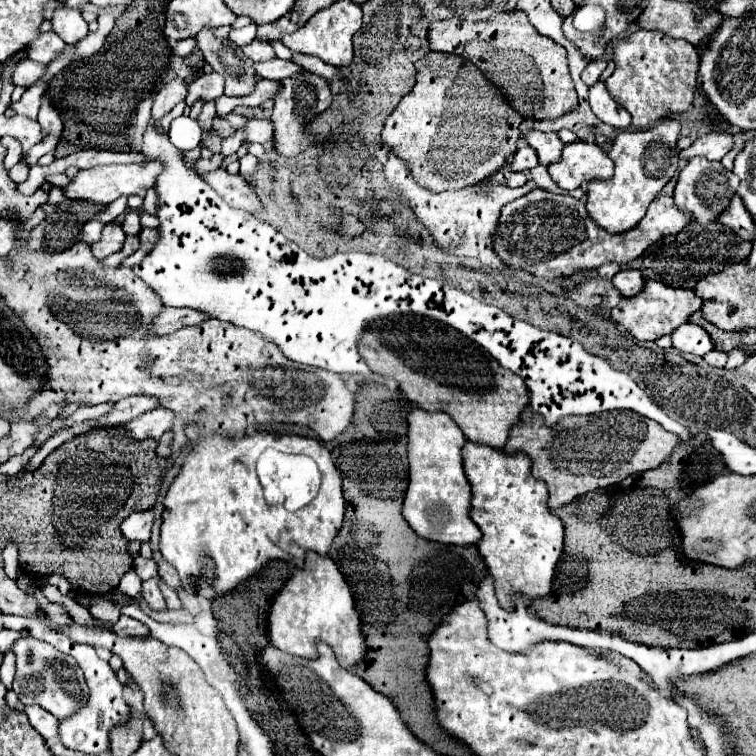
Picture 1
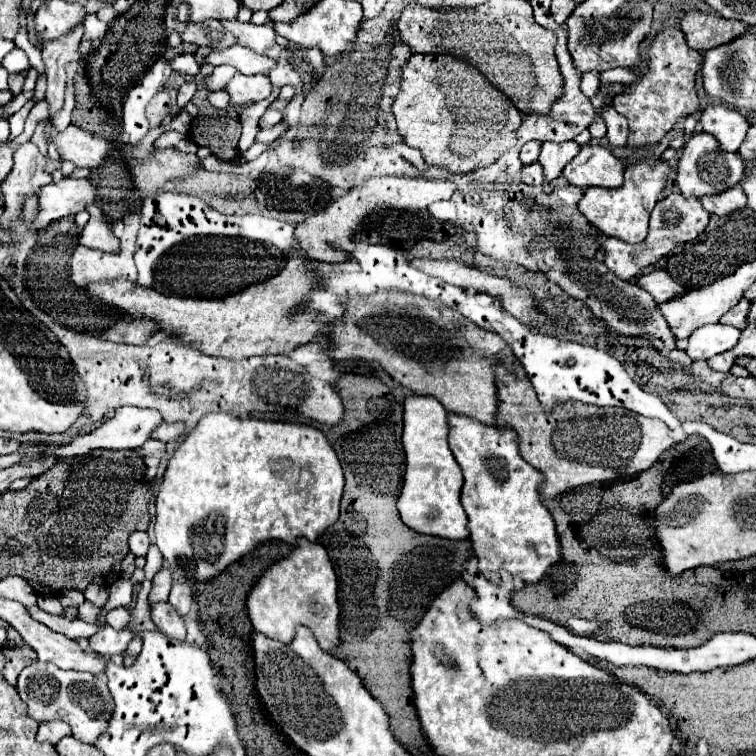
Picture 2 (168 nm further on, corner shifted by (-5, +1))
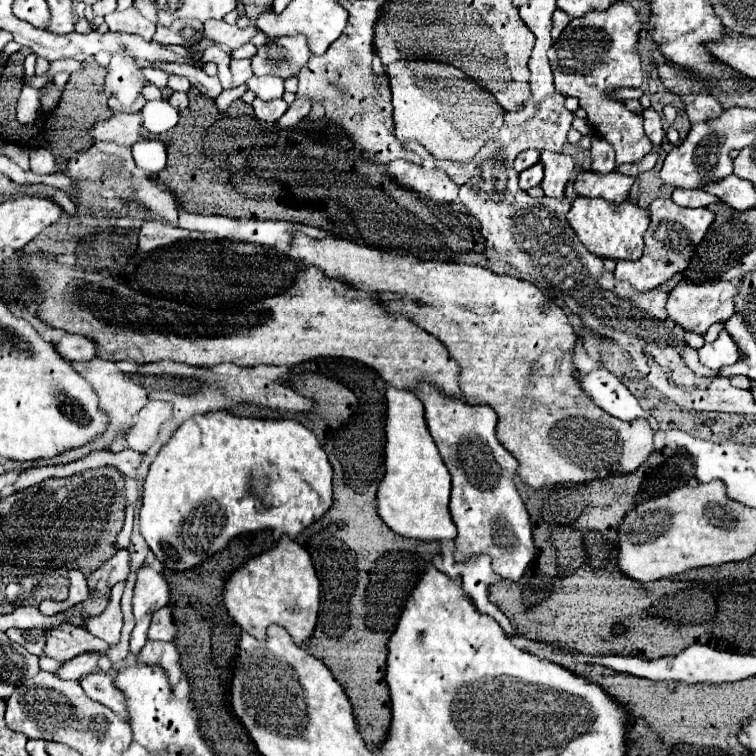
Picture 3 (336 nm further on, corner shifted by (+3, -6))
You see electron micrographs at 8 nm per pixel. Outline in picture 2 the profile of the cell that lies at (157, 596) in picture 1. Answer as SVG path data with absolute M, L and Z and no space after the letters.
M160 603L160 605L156 605L156 609L152 609L152 621L154 621L156 629L160 633L164 633L166 637L172 637L178 641L186 639L184 621L178 613L172 613L172 607L168 603Z

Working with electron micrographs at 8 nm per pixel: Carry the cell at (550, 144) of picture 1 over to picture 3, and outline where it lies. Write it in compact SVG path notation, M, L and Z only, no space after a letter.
M544 150L540 154L540 164L544 166L544 180L540 186L546 192L546 196L564 196L564 186L574 170L572 156Z

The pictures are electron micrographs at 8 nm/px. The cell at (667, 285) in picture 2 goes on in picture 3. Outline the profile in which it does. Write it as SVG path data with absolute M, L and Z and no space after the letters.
M712 282L712 284L676 284L670 292L668 292L668 300L666 300L666 312L668 318L672 318L674 322L678 322L680 326L688 328L688 330L696 330L700 334L704 334L710 324L714 322L724 322L734 314L734 298L736 298L738 286L732 282Z

